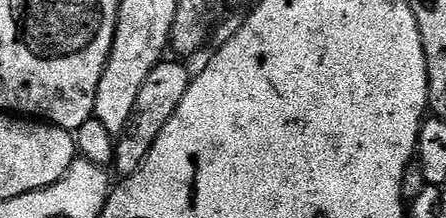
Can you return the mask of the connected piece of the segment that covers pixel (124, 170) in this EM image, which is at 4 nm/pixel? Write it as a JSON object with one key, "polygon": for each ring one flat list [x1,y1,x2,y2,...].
{"polygon":[[163,60,147,76,139,96,135,96,135,112,131,112,131,120,127,120,127,128,116,139,117,147,113,157,112,169,118,170,121,176,133,174,147,160,147,152,159,140,159,132,167,128,167,120,175,116,175,108,183,104,183,96,187,96,187,88,191,81,191,73,181,62]]}

